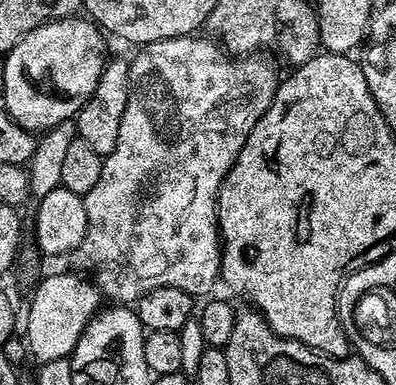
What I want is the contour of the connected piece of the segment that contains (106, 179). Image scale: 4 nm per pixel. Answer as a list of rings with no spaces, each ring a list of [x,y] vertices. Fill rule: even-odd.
[[[201,34],[181,35],[175,39],[165,39],[155,43],[147,43],[135,59],[129,60],[130,64],[130,92],[128,105],[124,105],[124,117],[120,117],[120,137],[116,137],[116,149],[108,153],[102,160],[100,181],[92,185],[92,189],[85,195],[87,209],[87,232],[83,240],[72,252],[72,259],[79,272],[85,273],[92,280],[107,300],[118,305],[134,305],[144,293],[157,287],[175,287],[184,289],[184,293],[201,297],[209,296],[210,290],[220,279],[222,270],[222,240],[218,237],[218,190],[240,149],[244,149],[244,141],[248,133],[264,117],[268,105],[272,105],[274,94],[280,82],[280,75],[274,72],[274,67],[262,57],[231,57],[213,38],[201,39]]]

